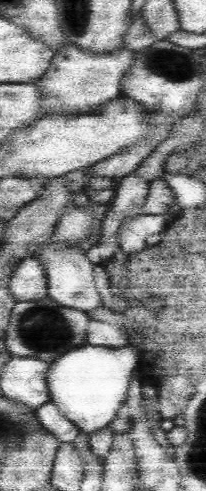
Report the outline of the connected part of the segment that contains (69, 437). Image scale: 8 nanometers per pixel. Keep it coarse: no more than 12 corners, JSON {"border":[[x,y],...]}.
{"border":[[52,402],[36,410],[42,428],[60,444],[74,444],[80,428]]}

